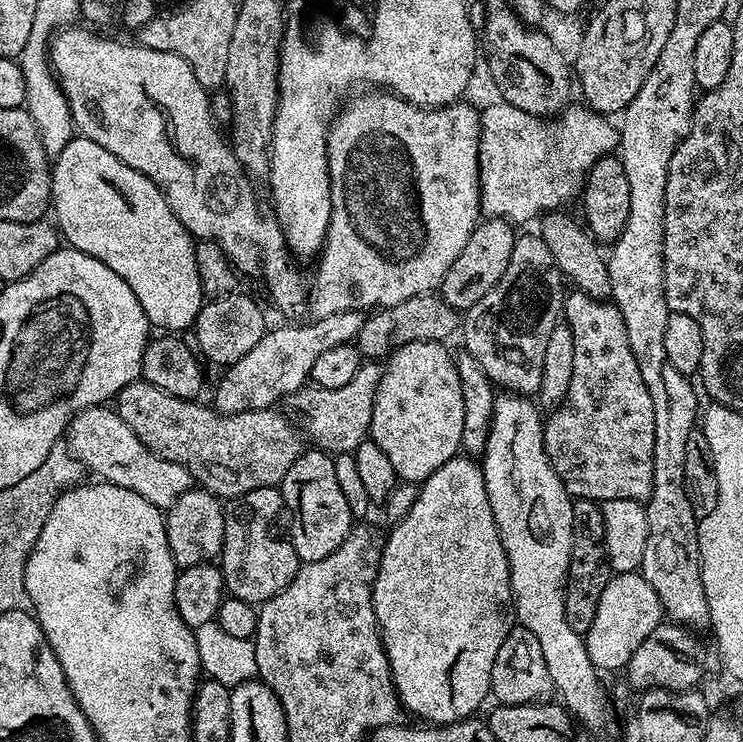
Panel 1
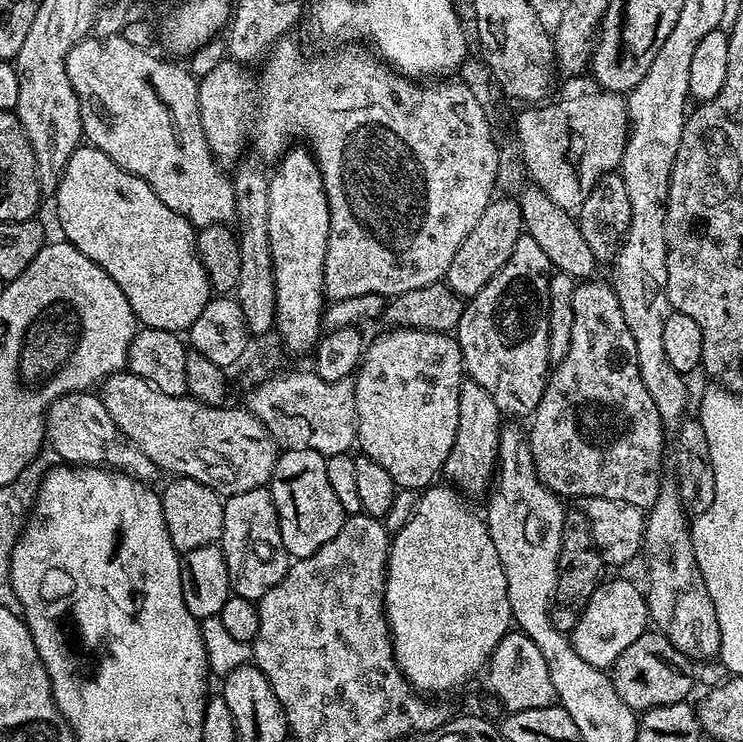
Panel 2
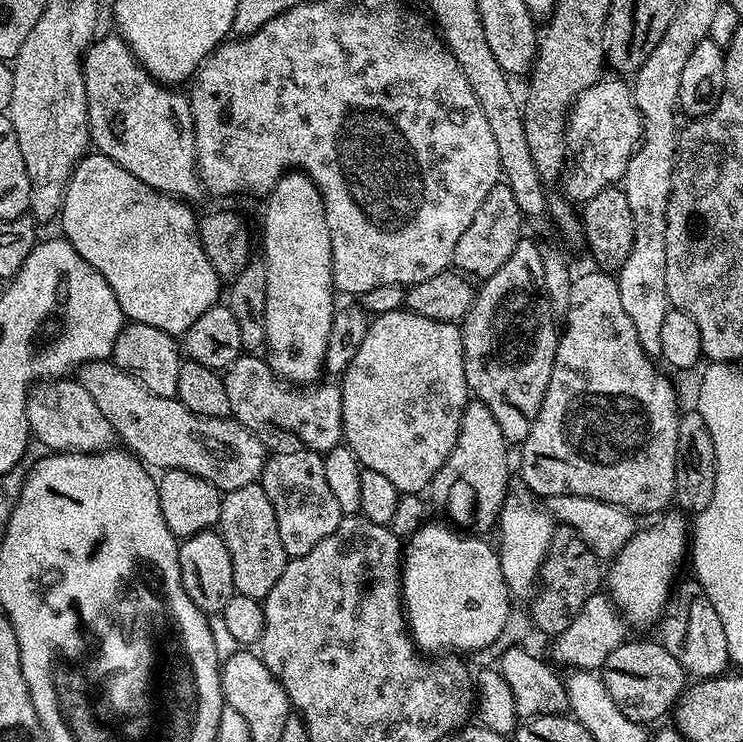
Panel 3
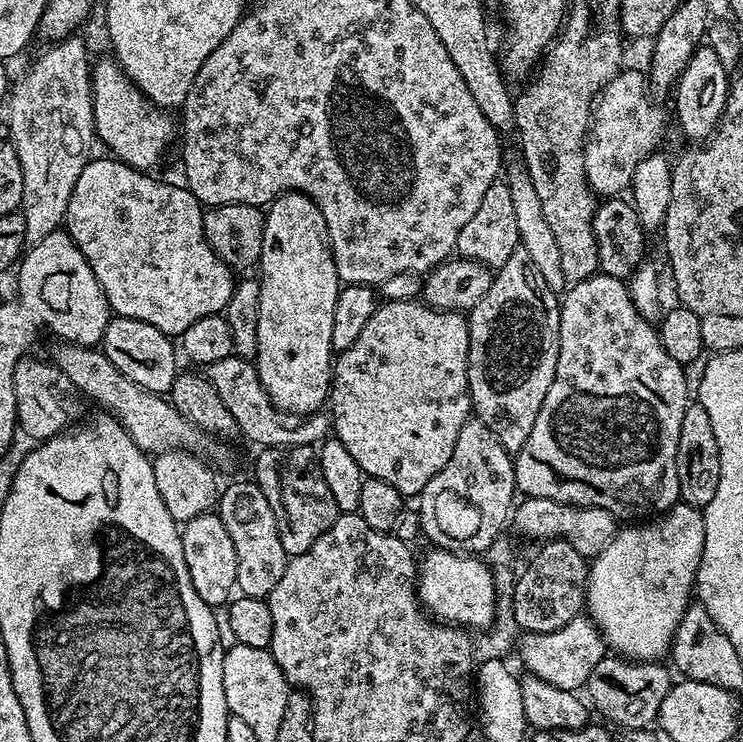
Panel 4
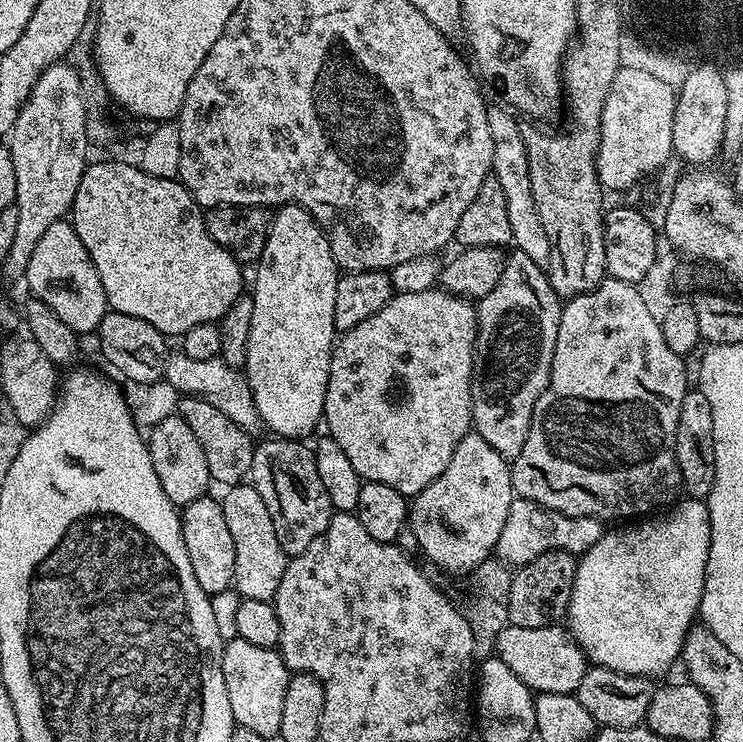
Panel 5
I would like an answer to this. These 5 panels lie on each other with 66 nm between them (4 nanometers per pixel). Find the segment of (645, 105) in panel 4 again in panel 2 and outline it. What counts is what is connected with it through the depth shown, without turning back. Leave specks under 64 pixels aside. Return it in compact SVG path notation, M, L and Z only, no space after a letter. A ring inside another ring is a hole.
M595 91L584 92L581 96L572 96L569 100L560 100L556 105L548 102L543 106L528 106L523 109L525 112L520 112L516 116L516 140L520 143L520 156L524 159L524 168L528 171L529 178L532 179L529 181L535 187L541 188L558 206L569 210L579 210L582 202L586 202L586 194L590 194L590 190L594 190L594 182L598 182L598 178L602 178L607 172L614 172L619 169L626 150L626 142L628 141L628 105L625 97L619 92Z

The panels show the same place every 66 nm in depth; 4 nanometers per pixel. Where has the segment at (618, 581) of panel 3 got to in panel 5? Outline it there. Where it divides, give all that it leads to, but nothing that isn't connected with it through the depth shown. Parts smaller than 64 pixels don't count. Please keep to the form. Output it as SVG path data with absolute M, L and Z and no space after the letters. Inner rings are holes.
M684 498L651 518L644 518L639 522L625 524L628 524L625 528L616 528L620 526L609 527L604 536L598 538L598 542L594 542L594 546L590 546L590 550L586 550L583 556L577 559L572 592L568 595L566 628L572 639L580 645L584 655L588 657L593 665L609 668L622 674L630 674L631 676L656 678L659 672L666 671L675 660L677 663L681 659L684 651L684 639L687 638L688 631L692 629L692 625L697 623L698 620L704 579L706 578L706 562L708 561L708 551L710 550L710 514L705 501Z

